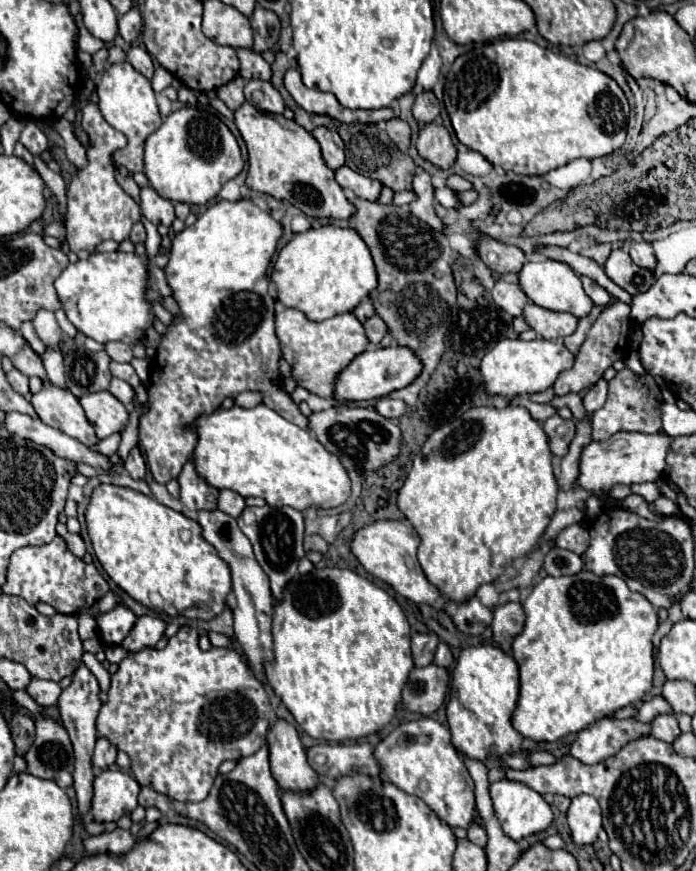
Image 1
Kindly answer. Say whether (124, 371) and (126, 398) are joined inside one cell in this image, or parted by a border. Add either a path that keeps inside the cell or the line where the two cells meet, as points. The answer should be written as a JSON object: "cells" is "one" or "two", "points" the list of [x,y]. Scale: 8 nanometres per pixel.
{"cells":"two","points":[[113,376],[118,377],[118,379],[123,379],[124,381],[126,381],[126,383],[129,383],[133,388],[135,388]]}

